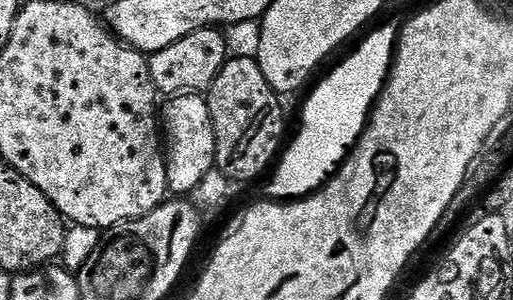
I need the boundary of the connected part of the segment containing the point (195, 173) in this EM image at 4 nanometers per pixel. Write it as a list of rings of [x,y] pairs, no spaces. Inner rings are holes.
[[[194,92],[165,99],[162,104],[162,132],[166,137],[166,178],[169,193],[180,198],[187,197],[195,193],[202,178],[213,171],[216,163],[216,139],[207,99]]]

